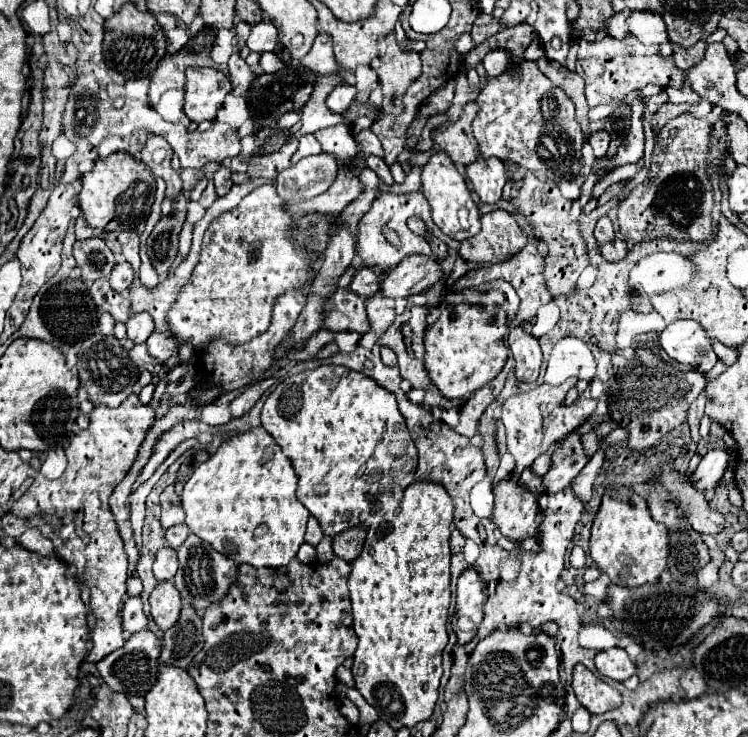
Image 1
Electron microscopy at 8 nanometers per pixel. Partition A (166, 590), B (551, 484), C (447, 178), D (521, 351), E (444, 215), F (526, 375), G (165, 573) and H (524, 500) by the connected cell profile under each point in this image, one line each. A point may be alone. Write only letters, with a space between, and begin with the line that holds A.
A
B
C E
D F
G
H

